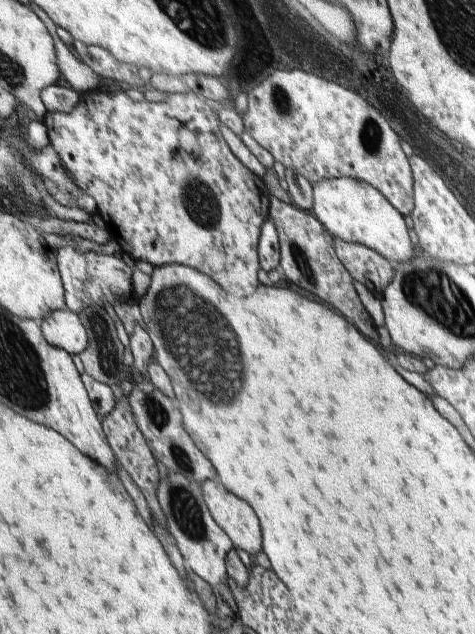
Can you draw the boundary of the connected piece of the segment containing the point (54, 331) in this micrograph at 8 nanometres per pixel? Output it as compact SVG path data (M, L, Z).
M58 309L40 320L45 339L66 353L77 355L89 348L88 331L78 314L70 309Z

